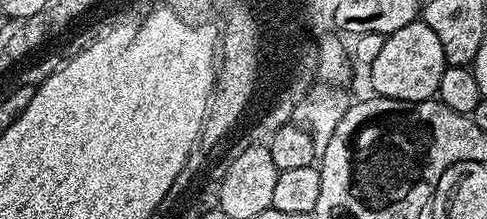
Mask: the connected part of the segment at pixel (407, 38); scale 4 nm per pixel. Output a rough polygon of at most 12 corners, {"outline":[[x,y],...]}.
{"outline":[[422,21],[387,36],[370,68],[381,99],[436,95],[442,45]]}

